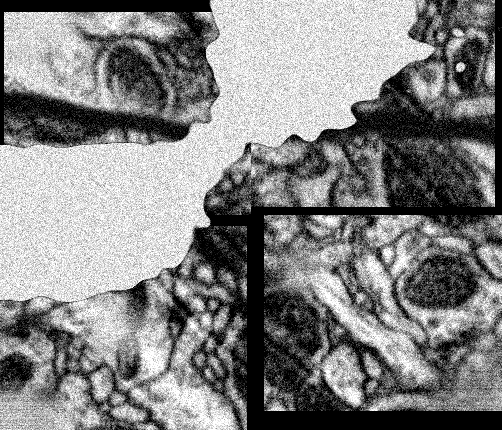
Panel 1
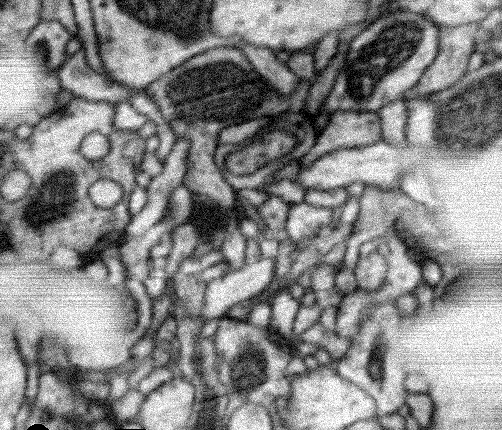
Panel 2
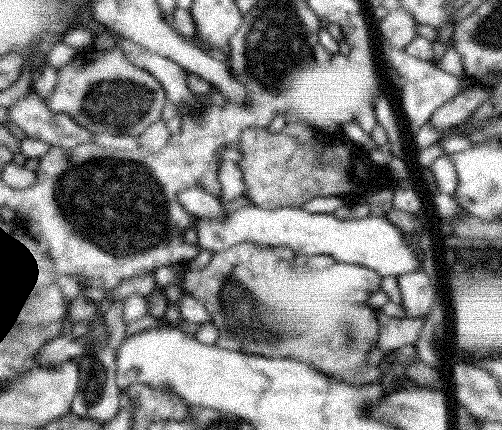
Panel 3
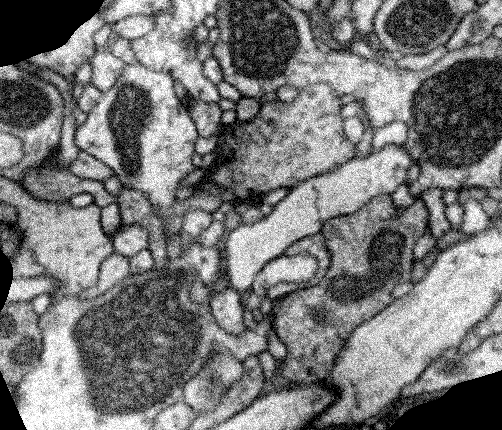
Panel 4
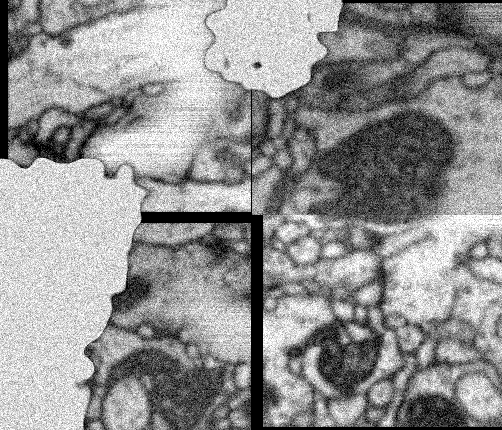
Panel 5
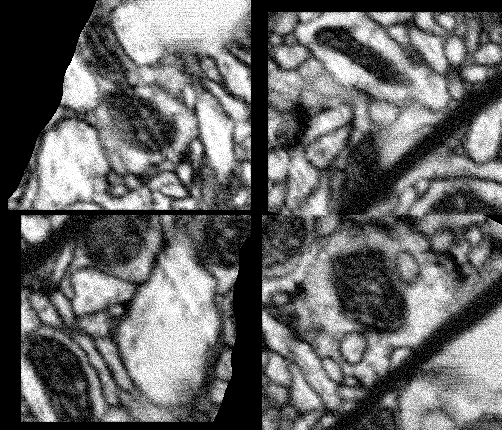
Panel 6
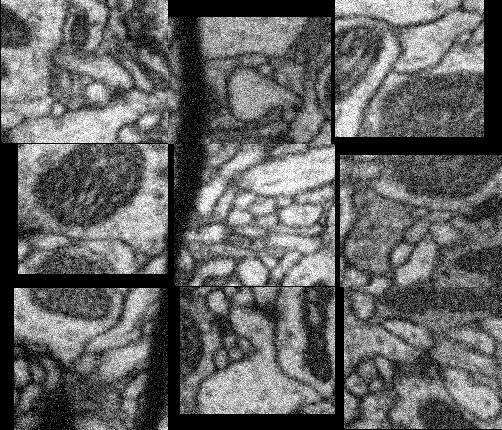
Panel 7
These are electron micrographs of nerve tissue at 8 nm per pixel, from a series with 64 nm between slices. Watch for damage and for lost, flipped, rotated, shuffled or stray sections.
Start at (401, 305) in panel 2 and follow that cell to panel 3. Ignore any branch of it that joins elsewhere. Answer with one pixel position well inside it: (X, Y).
(426, 137)

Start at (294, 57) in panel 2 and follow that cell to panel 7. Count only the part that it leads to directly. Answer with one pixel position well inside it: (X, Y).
(292, 75)

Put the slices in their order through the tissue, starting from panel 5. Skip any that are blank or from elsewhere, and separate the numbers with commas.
5, 4, 3, 1, 7, 6, 2

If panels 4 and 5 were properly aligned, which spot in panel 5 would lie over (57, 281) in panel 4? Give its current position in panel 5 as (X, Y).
(452, 261)

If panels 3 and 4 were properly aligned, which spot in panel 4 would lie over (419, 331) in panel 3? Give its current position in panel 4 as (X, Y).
(236, 347)

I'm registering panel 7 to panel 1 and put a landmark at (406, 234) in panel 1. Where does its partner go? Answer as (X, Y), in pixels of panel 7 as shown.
(120, 242)

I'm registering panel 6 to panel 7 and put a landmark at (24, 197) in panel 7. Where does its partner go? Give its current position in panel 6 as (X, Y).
(373, 225)

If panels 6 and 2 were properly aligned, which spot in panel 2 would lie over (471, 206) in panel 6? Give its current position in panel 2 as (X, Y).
(436, 141)

